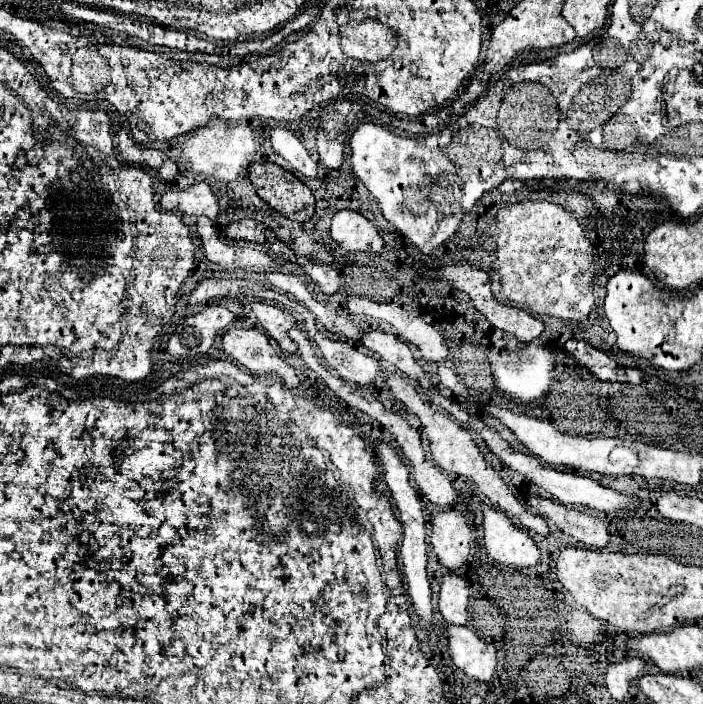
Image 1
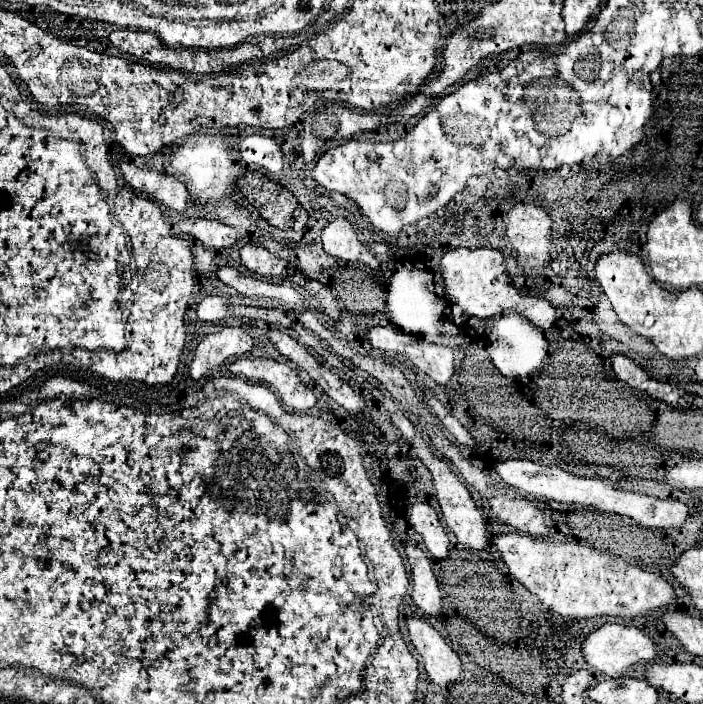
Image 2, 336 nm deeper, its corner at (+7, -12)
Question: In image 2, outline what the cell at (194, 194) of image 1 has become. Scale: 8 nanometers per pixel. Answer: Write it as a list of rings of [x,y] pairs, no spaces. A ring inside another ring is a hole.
[[[182,220],[173,225],[174,234],[191,234],[199,238],[209,248],[227,250],[233,248],[237,242],[237,234],[233,228],[217,222],[217,220]]]

